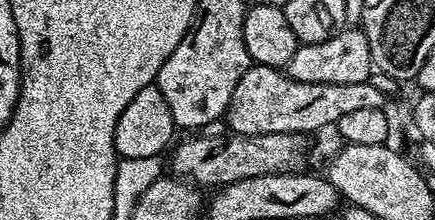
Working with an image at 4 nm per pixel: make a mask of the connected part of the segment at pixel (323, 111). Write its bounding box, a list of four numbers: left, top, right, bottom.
[223,64,387,136]

